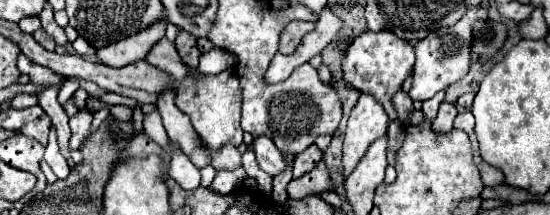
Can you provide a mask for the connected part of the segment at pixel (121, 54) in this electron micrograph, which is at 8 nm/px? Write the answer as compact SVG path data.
M162 18L160 22L154 22L150 28L144 28L138 34L132 34L132 38L124 38L120 42L114 42L112 46L104 46L96 50L96 60L110 68L122 68L126 64L134 64L138 60L144 60L148 56L148 50L164 38L168 20Z

